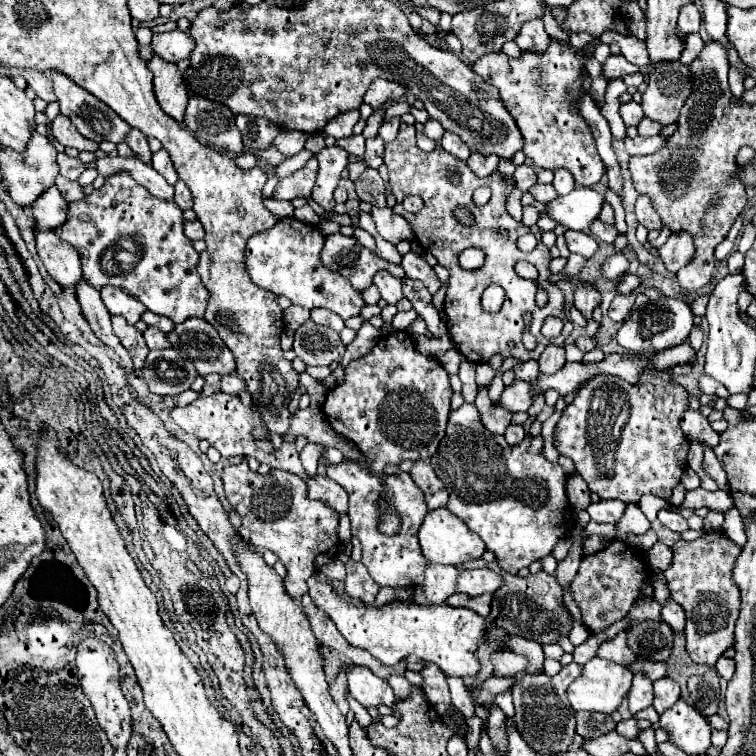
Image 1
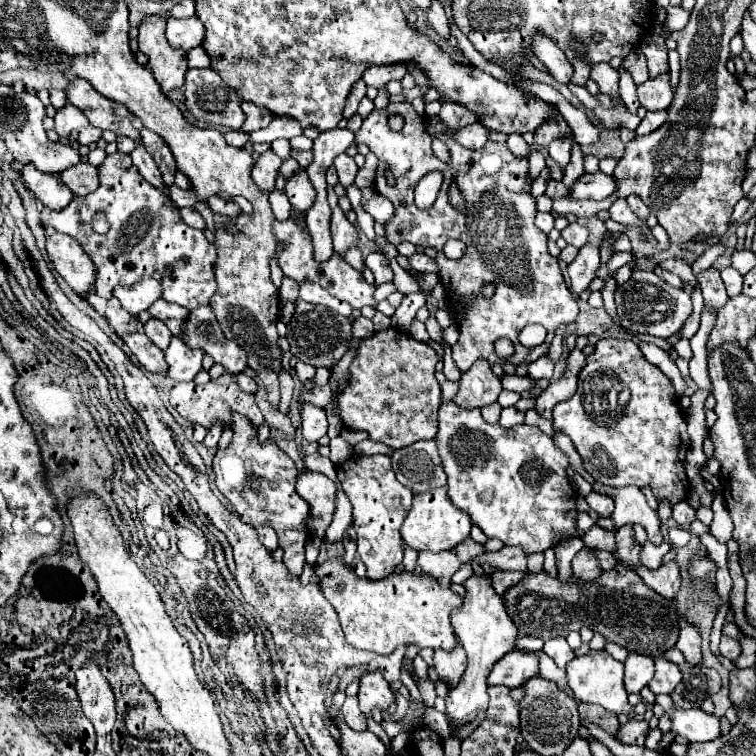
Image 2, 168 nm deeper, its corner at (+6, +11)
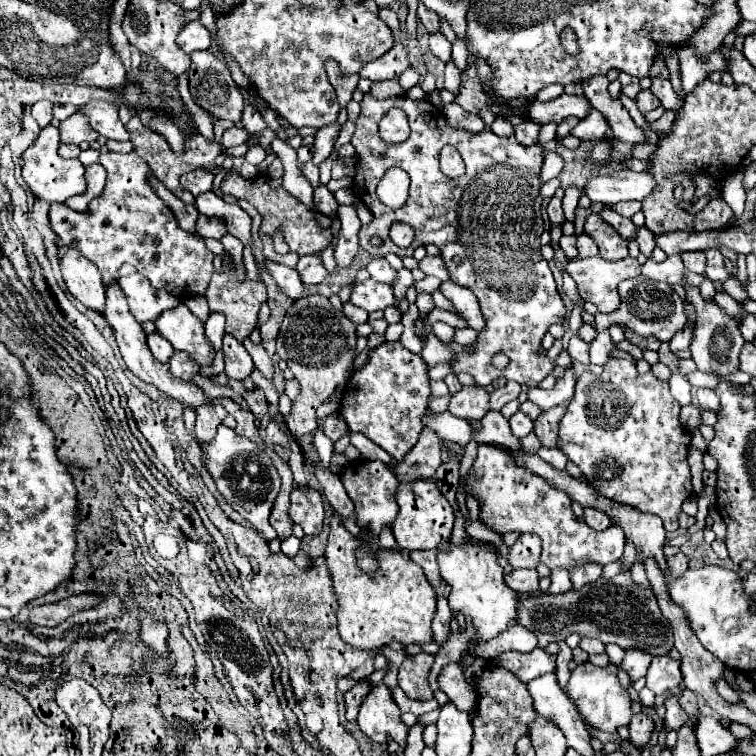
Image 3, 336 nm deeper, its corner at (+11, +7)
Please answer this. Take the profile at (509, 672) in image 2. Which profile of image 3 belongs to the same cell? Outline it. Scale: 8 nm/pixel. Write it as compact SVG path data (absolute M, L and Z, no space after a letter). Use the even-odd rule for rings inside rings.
M533 649L531 653L507 651L499 657L495 657L493 663L499 667L505 667L523 683L529 683L535 677L541 677L549 671L555 671L555 657L547 655L543 649Z

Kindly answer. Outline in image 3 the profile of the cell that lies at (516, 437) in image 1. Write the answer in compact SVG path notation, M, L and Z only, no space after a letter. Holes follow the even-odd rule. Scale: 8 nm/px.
M517 411L509 419L509 425L511 425L511 431L513 431L515 437L525 437L525 435L529 435L533 431L533 421L525 413L521 413L521 411Z

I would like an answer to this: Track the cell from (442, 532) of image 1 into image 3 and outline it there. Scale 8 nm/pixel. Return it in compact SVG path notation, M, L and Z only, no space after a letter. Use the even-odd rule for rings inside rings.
M415 481L413 485L399 485L397 489L399 515L391 525L391 531L401 549L437 549L449 541L453 529L453 509L433 481Z

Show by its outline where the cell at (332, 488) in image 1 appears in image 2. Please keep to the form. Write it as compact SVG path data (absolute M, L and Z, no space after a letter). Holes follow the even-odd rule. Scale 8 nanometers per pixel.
M302 471L298 475L296 493L310 505L310 517L306 521L306 527L310 529L310 533L324 537L334 515L334 501L336 501L334 481L322 473Z

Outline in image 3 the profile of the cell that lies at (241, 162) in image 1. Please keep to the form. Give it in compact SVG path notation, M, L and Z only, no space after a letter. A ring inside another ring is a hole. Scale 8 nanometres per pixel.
M231 127L223 133L223 145L225 147L243 145L247 139L249 139L249 133L245 133L245 129L241 129L241 127Z

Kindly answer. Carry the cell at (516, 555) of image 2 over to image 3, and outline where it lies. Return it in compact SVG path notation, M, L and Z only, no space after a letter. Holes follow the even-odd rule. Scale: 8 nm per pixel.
M521 535L509 549L507 561L513 569L535 569L541 555L541 539L537 535Z

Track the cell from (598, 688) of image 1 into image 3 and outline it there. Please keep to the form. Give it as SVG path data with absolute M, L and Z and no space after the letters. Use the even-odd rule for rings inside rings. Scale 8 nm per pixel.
M585 661L575 667L569 679L569 693L581 713L581 719L591 727L597 727L609 733L615 733L617 727L621 725L629 725L629 719L631 719L631 699L629 699L629 693L621 689L617 673L619 669L613 663L609 663L607 667L595 667L589 661Z

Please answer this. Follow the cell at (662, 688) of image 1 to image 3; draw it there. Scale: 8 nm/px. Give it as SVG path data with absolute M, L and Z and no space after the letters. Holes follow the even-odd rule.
M653 657L649 671L647 671L647 687L655 695L663 695L671 689L675 689L683 681L683 675L679 671L679 663L671 657Z

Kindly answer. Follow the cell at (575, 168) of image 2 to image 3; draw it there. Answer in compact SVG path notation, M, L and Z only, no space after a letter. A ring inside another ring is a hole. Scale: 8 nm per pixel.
M571 185L571 187L565 189L565 195L563 195L563 211L565 211L565 219L567 221L573 221L575 219L575 209L577 209L579 197L581 197L581 191L577 187Z

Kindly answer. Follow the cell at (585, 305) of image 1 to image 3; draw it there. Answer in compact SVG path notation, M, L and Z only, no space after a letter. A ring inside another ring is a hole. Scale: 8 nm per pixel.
M579 235L577 237L577 251L579 251L579 255L577 257L593 257L593 255L597 255L597 245L595 245L595 241L589 237L589 235Z

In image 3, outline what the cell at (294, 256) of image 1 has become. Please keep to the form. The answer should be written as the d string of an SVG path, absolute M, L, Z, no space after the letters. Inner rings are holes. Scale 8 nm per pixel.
M373 279L367 281L357 281L353 283L351 289L351 303L365 309L365 311L377 311L377 309L385 309L387 305L393 305L395 297L391 291L391 285L385 283L377 283Z

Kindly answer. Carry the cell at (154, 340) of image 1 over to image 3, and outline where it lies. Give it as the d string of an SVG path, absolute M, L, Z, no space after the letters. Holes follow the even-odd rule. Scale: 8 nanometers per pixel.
M151 333L151 335L147 335L147 345L149 345L153 357L155 357L157 361L161 361L161 363L167 363L169 357L173 355L171 343L169 343L161 333Z

